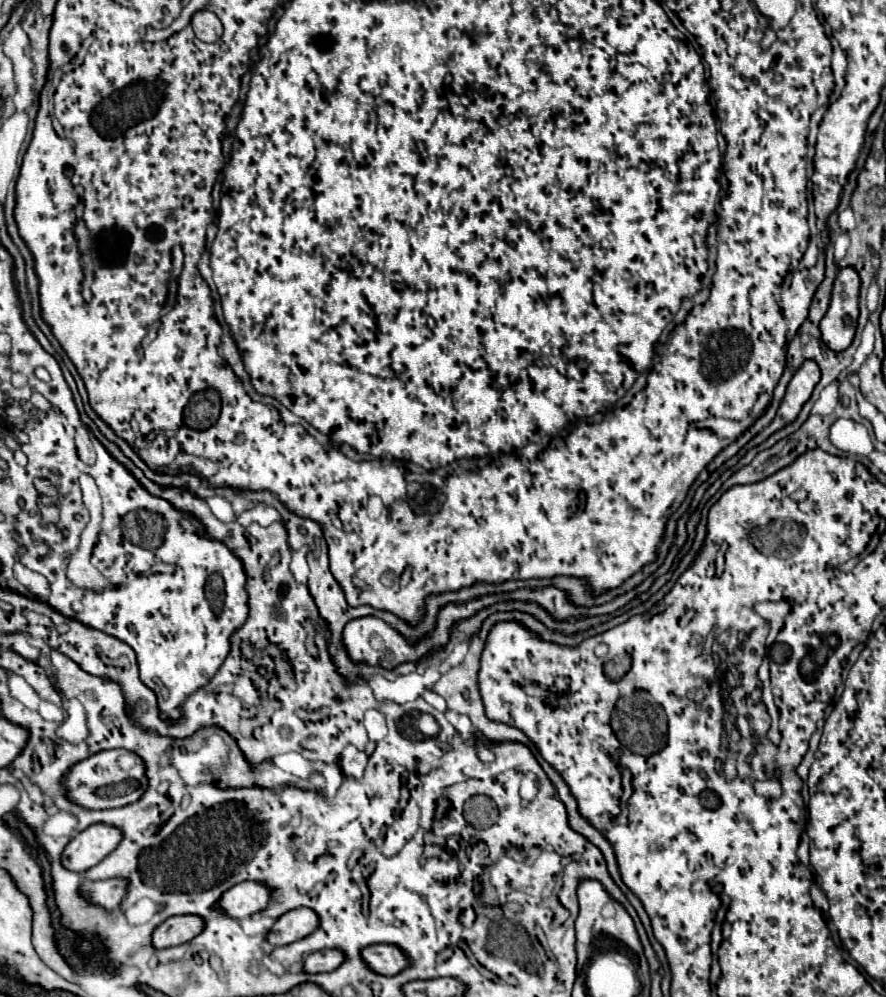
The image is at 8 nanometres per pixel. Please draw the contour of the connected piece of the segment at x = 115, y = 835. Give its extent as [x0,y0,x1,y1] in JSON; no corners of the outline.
[63,823,123,871]

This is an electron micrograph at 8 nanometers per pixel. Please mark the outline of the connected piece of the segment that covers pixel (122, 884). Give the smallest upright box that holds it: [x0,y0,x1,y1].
[81,877,129,911]

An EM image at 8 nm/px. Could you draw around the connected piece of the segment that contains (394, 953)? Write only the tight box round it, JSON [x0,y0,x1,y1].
[363,945,409,975]

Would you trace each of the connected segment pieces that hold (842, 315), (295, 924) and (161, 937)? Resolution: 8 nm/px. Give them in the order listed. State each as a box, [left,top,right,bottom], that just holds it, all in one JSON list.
[[819,267,859,353],[267,907,319,947],[153,915,205,949]]

